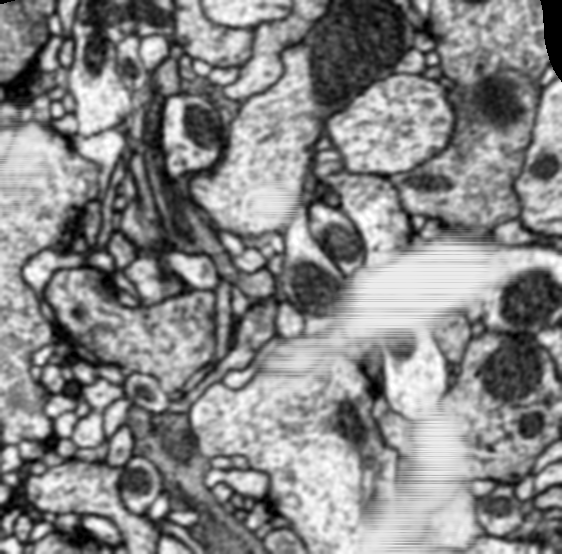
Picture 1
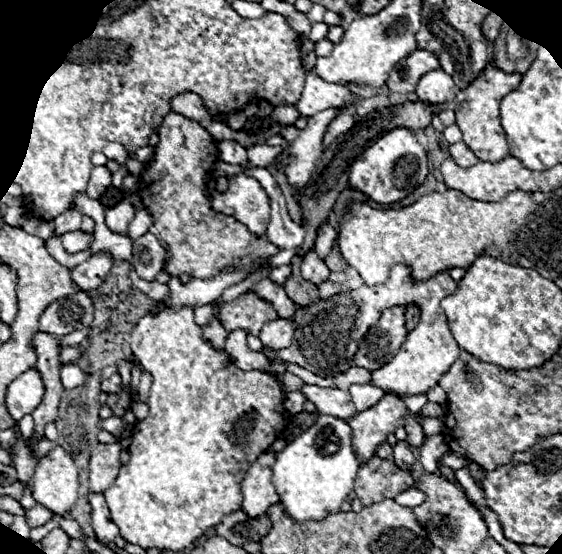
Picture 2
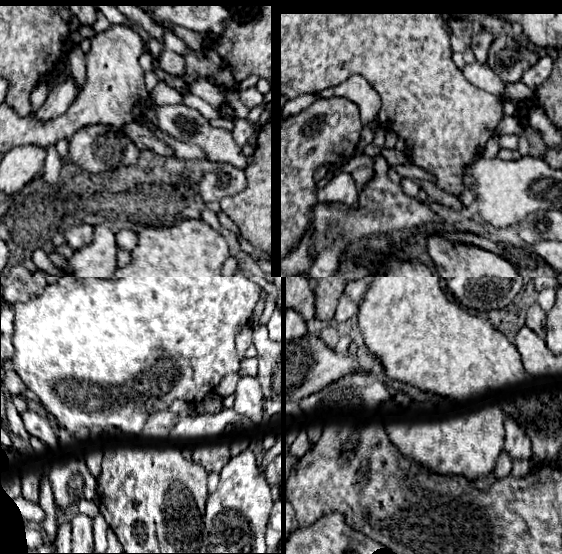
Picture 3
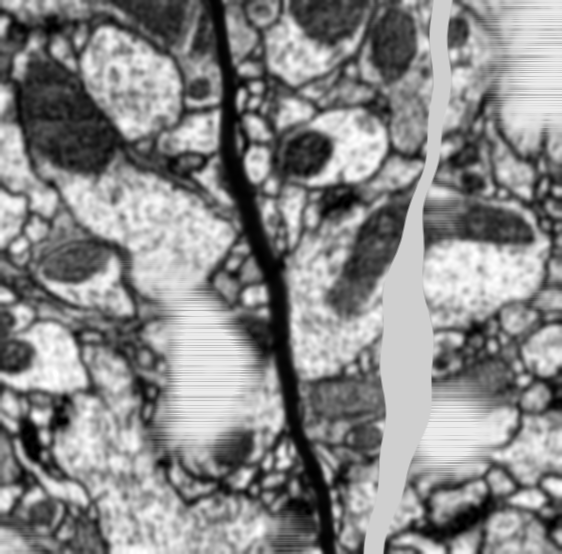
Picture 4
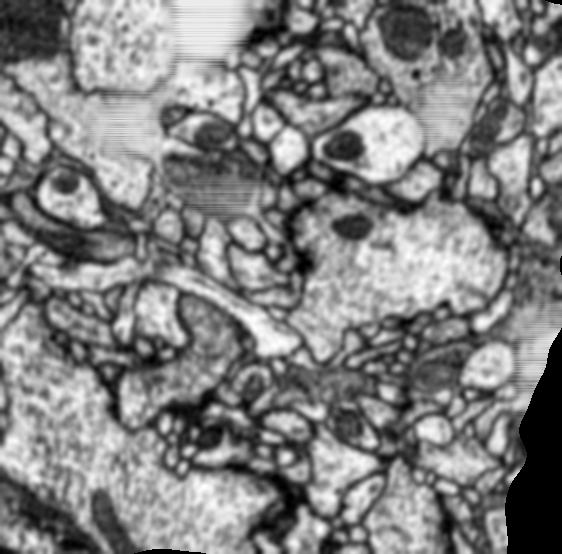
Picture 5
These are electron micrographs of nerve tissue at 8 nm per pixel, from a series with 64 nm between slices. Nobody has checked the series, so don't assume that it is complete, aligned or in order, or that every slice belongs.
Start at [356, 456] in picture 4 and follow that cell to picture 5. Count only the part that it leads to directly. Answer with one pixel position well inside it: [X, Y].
[290, 422]

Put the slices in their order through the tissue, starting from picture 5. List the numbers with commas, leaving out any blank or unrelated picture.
5, 2, 1, 3, 4

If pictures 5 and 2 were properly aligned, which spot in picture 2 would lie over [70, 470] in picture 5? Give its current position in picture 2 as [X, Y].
[168, 33]

